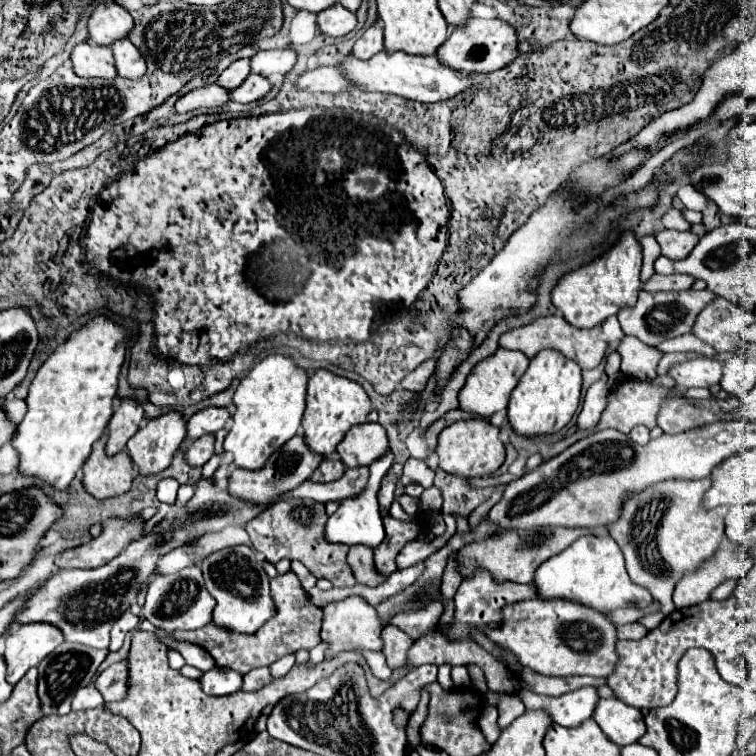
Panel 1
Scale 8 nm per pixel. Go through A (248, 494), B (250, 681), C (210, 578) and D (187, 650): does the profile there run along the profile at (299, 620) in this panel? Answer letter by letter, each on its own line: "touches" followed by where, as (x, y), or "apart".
A: apart
B: touches (255, 668)
C: touches (261, 626)
D: touches (197, 645)

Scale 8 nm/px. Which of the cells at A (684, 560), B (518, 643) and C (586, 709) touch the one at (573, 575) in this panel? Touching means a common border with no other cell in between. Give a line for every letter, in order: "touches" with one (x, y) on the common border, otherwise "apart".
A: touches (627, 566)
B: touches (574, 604)
C: apart

